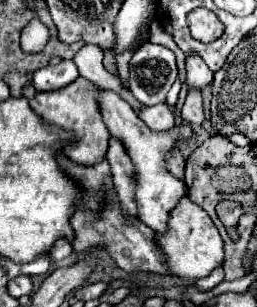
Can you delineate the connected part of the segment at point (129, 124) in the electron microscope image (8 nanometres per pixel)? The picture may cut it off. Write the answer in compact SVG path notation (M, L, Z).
M104 90L100 94L100 112L102 118L110 130L110 134L114 138L120 138L120 142L124 142L124 148L128 148L128 154L132 158L132 166L134 166L134 180L136 180L136 190L134 190L134 198L136 198L136 206L138 206L138 218L150 226L156 232L164 232L166 230L166 218L168 212L178 204L178 200L182 196L186 196L184 184L174 178L166 168L166 154L178 146L184 140L190 140L194 136L194 130L186 124L176 124L172 130L164 130L164 132L152 132L148 130L148 126L144 126L144 122L134 114L134 110L130 108L128 102L124 102L116 92Z

